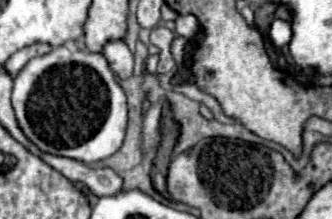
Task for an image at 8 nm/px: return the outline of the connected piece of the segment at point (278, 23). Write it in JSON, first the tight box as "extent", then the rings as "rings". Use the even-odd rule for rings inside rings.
{"extent":[270,20,292,46],"rings":[[[274,20],[272,22],[272,30],[270,30],[270,38],[276,46],[286,46],[292,38],[292,30],[290,30],[290,22],[284,20]]]}

